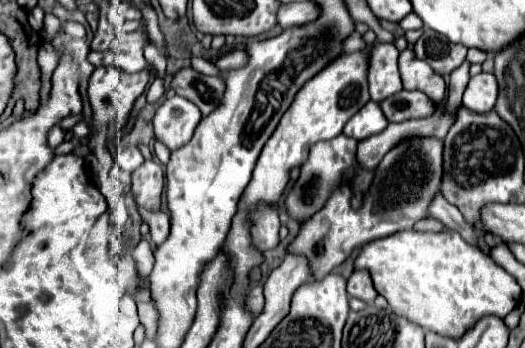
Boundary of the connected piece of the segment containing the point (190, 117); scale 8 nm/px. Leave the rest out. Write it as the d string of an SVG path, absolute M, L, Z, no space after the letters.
M174 95L166 99L162 107L158 107L152 119L156 141L164 143L170 151L176 151L190 141L194 133L192 129L196 129L200 119L200 109L194 103Z

